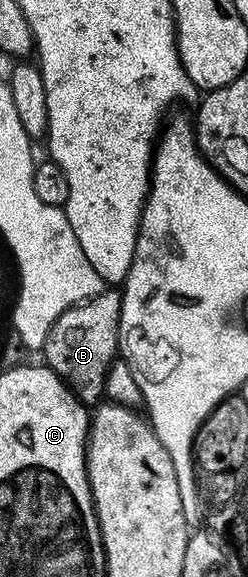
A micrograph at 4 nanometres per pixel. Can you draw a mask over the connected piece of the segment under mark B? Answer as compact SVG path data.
M121 292L104 293L78 303L52 325L41 354L50 370L64 378L66 385L86 406L100 403L105 391L106 372L116 359L120 347Z

